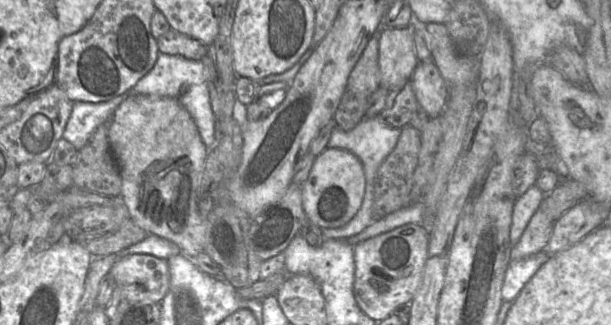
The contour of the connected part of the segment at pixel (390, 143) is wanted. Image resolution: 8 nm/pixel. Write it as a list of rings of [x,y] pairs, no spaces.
[[[377,115],[372,118],[365,118],[358,123],[354,128],[348,131],[341,130],[337,126],[334,127],[329,141],[327,143],[328,148],[344,149],[359,158],[362,162],[363,170],[365,174],[365,193],[360,207],[360,215],[364,216],[365,212],[372,211],[372,205],[374,201],[374,178],[380,164],[395,148],[399,139],[401,129],[394,128],[387,124],[383,119]]]

